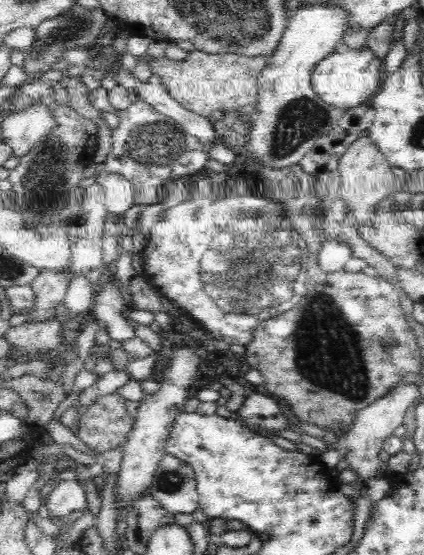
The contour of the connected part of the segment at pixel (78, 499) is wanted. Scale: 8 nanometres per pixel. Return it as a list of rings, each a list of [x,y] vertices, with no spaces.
[[[71,475],[63,476],[48,497],[48,510],[51,516],[85,512],[88,509],[85,484],[79,483]]]

